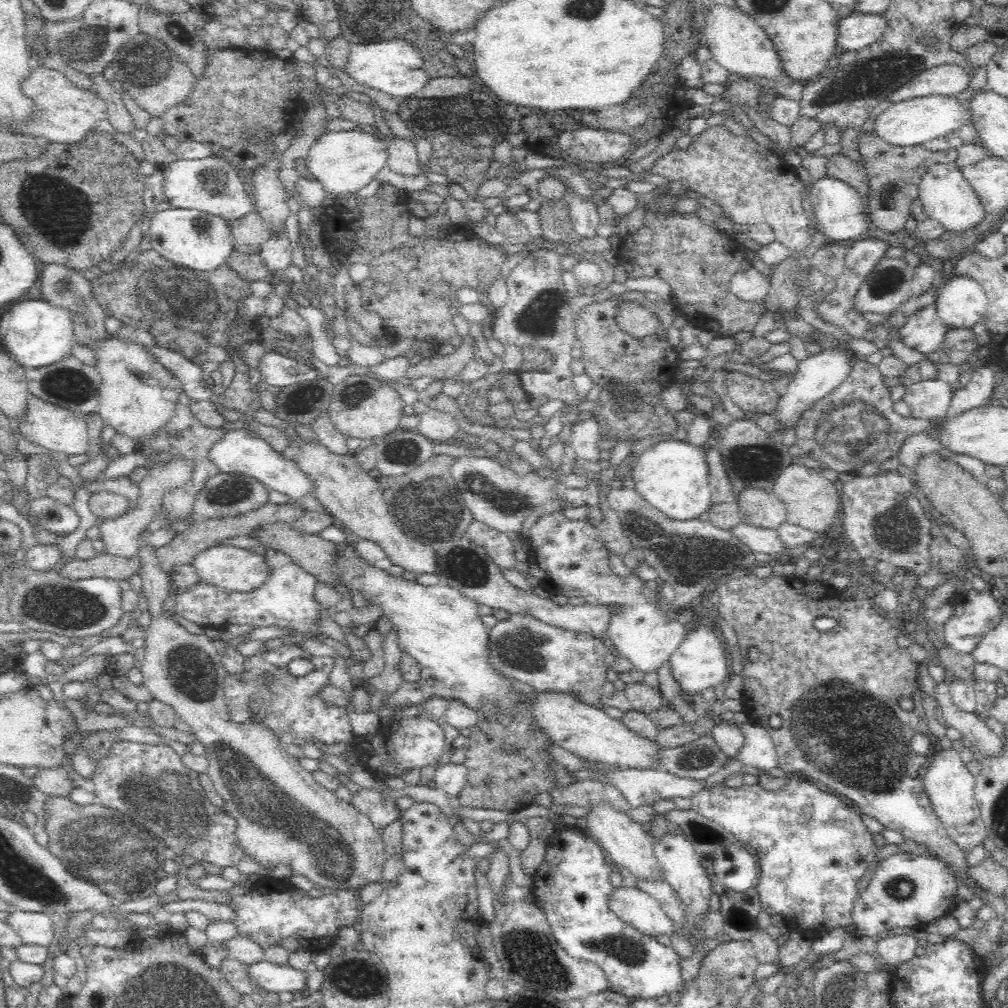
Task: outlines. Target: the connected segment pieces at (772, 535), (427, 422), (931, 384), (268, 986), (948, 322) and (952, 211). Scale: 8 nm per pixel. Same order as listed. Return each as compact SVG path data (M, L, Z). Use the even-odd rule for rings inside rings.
M741 522L730 531L740 539L740 542L747 544L752 552L762 552L774 556L785 546L777 529L758 529L756 526L745 525Z
M428 407L418 416L420 416L420 420L415 428L417 433L422 434L433 443L454 442L459 428L458 421L451 414Z
M926 379L905 386L903 400L909 406L914 418L940 418L947 414L953 388L941 380Z
M266 959L248 966L247 971L256 989L296 993L307 986L308 971L302 972L289 965L270 963Z
M954 276L937 292L934 307L940 324L948 329L970 329L980 322L988 299L982 286L968 278Z
M938 163L928 168L928 172L923 174L919 184L918 199L922 200L922 206L928 219L936 222L948 234L960 236L970 230L974 231L986 218L986 212L975 190L970 187L968 181L964 180L960 168L954 163Z

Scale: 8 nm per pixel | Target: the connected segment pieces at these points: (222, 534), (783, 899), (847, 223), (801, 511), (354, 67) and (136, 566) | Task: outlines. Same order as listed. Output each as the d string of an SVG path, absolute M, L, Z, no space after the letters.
M290 503L266 504L260 510L250 511L237 517L206 519L205 521L194 523L186 532L174 536L167 545L156 548L154 555L156 555L158 565L160 565L162 571L171 574L177 566L190 564L196 554L214 544L220 544L220 542L231 539L234 536L250 535L250 532L254 532L258 526L268 524L268 522L296 522L305 511L304 508Z
M797 774L789 775L786 786L784 786L782 790L778 790L778 792L765 790L764 787L761 787L758 783L754 785L743 783L743 785L737 789L728 788L724 783L716 783L713 787L703 788L700 792L688 796L688 798L692 801L692 810L696 811L701 816L716 822L716 825L722 826L728 833L733 835L735 842L748 848L754 853L759 870L759 880L757 881L756 892L760 897L763 910L768 915L772 917L777 915L782 917L788 916L790 920L800 922L802 930L816 930L822 929L823 927L830 929L836 928L836 926L842 926L842 928L845 928L851 936L858 936L858 934L855 934L852 924L852 908L858 897L858 883L864 874L866 874L868 866L874 862L876 853L880 851L880 846L874 843L872 834L868 832L866 826L862 823L860 810L858 808L854 809L852 805L844 804L844 800L840 797L838 798L838 795L836 796L833 793L829 794L827 788Z
M826 175L814 180L809 192L819 232L828 239L828 243L859 240L860 236L866 232L866 222L870 222L870 220L854 220L854 218L865 214L867 210L862 210L862 208L867 207L866 204L862 204L863 198L852 185Z
M798 461L787 466L774 482L773 494L786 505L786 522L814 532L826 531L834 518L841 515L839 491L835 484L824 477L820 470L799 464Z
M404 40L366 42L366 44L352 44L350 42L345 72L348 72L348 76L354 78L358 84L391 94L402 102L403 99L418 92L420 88L424 88L424 84L429 79L421 66L420 51Z
M139 551L134 556L117 557L108 553L100 554L93 558L80 560L72 559L62 568L61 573L68 578L109 578L112 580L128 580L132 574L141 574L143 562Z

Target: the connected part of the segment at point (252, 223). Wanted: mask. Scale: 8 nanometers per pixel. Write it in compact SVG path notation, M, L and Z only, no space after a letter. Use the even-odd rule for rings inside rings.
M255 211L228 224L233 237L233 251L242 254L259 254L262 244L270 238L269 231Z

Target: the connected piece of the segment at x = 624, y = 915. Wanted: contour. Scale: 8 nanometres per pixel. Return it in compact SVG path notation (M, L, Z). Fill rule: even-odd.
M616 887L606 898L608 909L622 922L644 934L676 935L677 926L650 895L634 887Z

